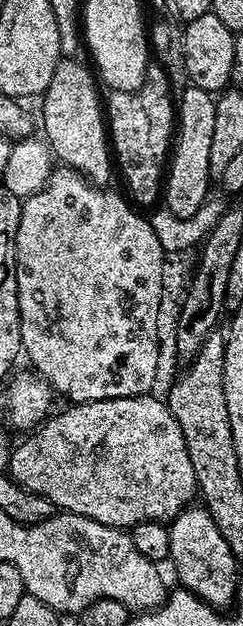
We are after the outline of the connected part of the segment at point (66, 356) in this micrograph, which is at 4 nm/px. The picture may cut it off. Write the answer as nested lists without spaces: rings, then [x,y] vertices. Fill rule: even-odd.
[[[67,167],[53,168],[48,182],[34,195],[23,198],[20,207],[20,222],[16,232],[16,290],[18,291],[18,311],[20,312],[20,347],[23,356],[33,370],[43,377],[57,394],[60,393],[72,403],[82,401],[105,401],[119,397],[142,397],[153,392],[156,372],[160,369],[160,304],[164,301],[164,260],[166,254],[154,227],[147,216],[144,217],[123,196],[107,193],[104,187],[97,187],[77,171]]]

